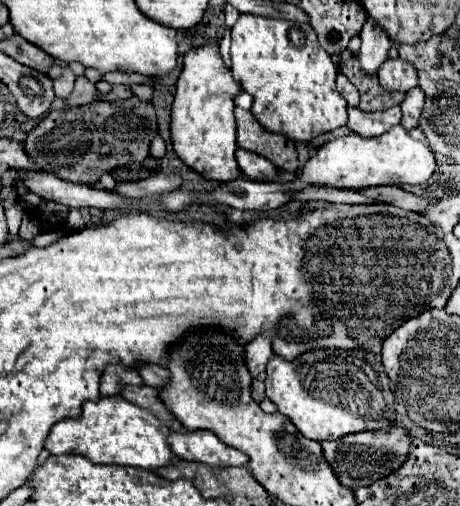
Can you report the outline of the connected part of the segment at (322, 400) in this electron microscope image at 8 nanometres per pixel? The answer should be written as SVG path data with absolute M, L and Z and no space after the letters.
M312 350L298 356L294 362L288 362L280 356L272 356L266 368L266 396L278 406L278 412L290 418L290 422L310 440L338 440L346 434L366 432L366 430L384 430L394 424L394 394L390 390L390 380L380 362L378 354L366 350Z

